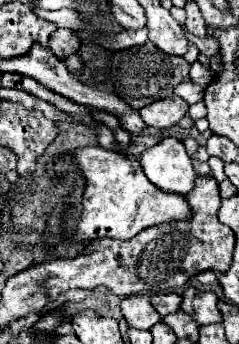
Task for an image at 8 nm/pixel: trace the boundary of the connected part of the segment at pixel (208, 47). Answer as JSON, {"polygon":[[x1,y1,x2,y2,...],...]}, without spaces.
{"polygon":[[187,32,187,40,195,44,199,49,199,52,201,54,204,54,208,58,212,58,219,51,219,46,210,37,206,39,200,39,193,34]]}

